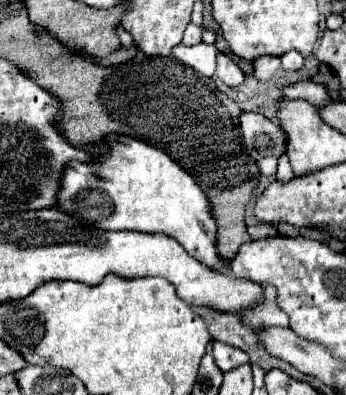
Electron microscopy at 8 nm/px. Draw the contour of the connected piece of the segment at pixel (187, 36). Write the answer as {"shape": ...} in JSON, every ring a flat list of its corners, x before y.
{"shape":[[189,24,189,26,185,28,185,34,183,34,183,44,185,44,185,46,199,44,199,42,201,42,201,34,203,34,203,28,201,28,201,26]]}

